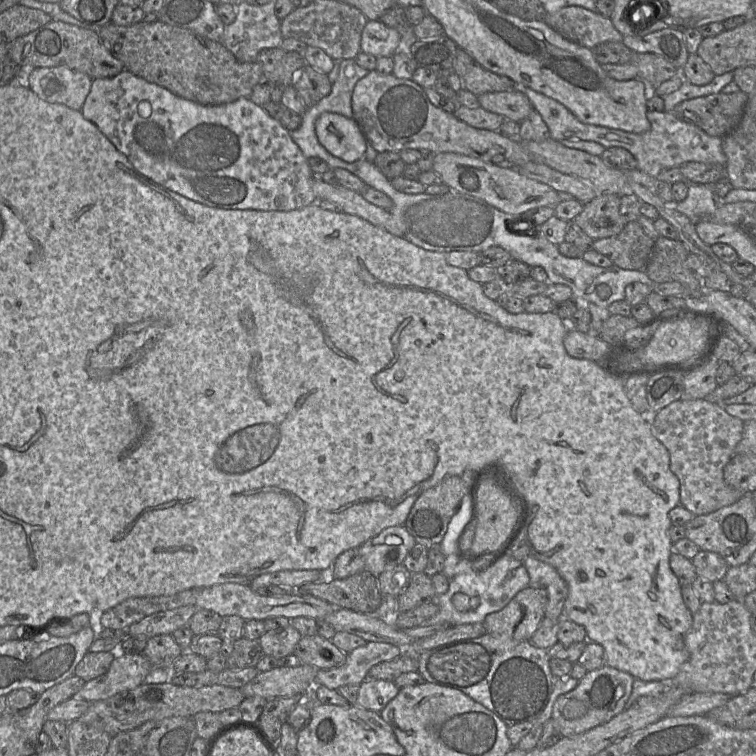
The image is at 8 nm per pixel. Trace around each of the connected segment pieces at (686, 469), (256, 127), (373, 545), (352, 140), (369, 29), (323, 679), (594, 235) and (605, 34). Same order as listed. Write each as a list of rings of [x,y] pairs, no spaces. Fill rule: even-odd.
[[[683,397],[671,402],[650,416],[653,435],[666,447],[670,456],[670,469],[680,483],[680,504],[696,515],[708,514],[737,502],[745,492],[729,486],[723,476],[725,465],[735,454],[735,447],[743,436],[744,422],[729,415],[720,404],[707,399]]]
[[[124,69],[113,77],[92,80],[91,89],[83,104],[81,113],[85,119],[96,125],[118,151],[127,157],[138,173],[163,188],[206,206],[218,209],[291,211],[310,206],[317,200],[312,188],[314,175],[307,158],[291,138],[290,131],[277,119],[266,113],[260,105],[252,102],[249,97],[242,97],[233,102],[220,105],[203,105],[175,95],[168,89],[148,82]]]
[[[405,525],[391,526],[359,546],[364,570],[374,576],[390,570],[403,561],[416,541]]]
[[[323,112],[315,121],[319,143],[331,155],[345,162],[361,159],[366,151],[366,138],[353,118],[334,112]]]
[[[368,20],[361,35],[361,52],[375,57],[392,56],[401,48],[401,35],[379,20]]]
[[[367,642],[347,653],[346,661],[339,667],[319,669],[314,686],[337,690],[343,685],[358,685],[368,678],[369,670],[385,661],[399,657],[404,648],[387,642]]]
[[[599,193],[584,203],[582,212],[573,220],[593,240],[619,234],[625,223],[620,215],[620,196],[613,193]]]
[[[581,6],[546,13],[543,21],[567,40],[589,49],[603,42],[622,42],[624,37],[610,18]]]

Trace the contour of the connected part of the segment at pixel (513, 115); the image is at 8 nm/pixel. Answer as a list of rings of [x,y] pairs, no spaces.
[[[521,91],[488,92],[477,96],[487,111],[500,114],[504,120],[523,121],[534,110],[528,97]]]

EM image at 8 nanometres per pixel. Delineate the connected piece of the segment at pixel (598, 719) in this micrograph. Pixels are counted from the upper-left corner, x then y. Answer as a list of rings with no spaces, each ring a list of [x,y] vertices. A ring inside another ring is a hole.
[[[608,665],[588,671],[571,691],[559,696],[554,703],[551,719],[557,724],[562,737],[582,734],[608,722],[624,711],[632,692],[634,677]]]

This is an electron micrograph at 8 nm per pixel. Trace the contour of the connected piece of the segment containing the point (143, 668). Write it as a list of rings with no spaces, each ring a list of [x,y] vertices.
[[[120,646],[117,651],[109,652],[112,652],[115,658],[108,671],[86,682],[72,698],[88,702],[108,699],[144,684],[144,679],[154,669],[143,654],[124,653],[120,651]]]

